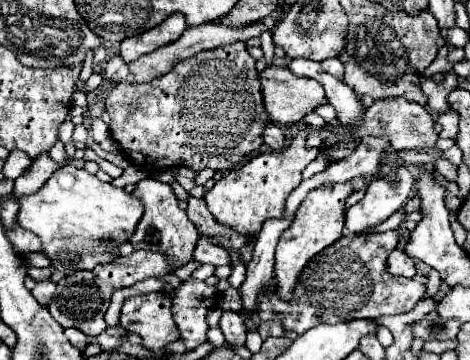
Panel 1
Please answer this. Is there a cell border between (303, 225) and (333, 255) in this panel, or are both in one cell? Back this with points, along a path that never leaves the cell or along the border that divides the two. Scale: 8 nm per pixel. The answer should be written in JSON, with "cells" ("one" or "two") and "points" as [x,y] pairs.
{"cells":"two","points":[[294,293],[295,285],[298,283],[298,276],[306,267],[306,264],[309,264],[309,261],[322,252],[324,248],[340,240],[345,233]]}

